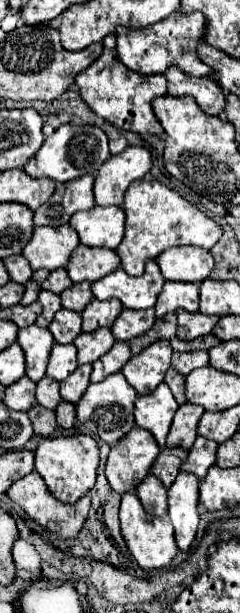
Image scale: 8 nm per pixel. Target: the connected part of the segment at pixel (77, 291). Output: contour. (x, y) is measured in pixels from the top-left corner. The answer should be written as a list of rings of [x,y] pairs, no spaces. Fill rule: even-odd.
[[[90,282],[74,284],[74,286],[70,286],[68,290],[64,290],[60,294],[60,300],[62,300],[62,308],[68,308],[68,310],[74,310],[74,312],[82,312],[88,306],[88,302],[94,300],[92,284]]]

